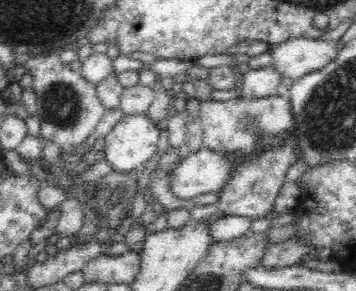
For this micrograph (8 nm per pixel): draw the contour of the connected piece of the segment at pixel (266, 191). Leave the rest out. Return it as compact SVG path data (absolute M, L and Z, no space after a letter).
M275 95L226 101L211 99L200 104L197 118L202 123L204 147L234 155L238 163L242 163L218 193L218 212L212 219L221 215L241 215L254 221L268 215L284 184L287 168L297 161L295 142L286 146L293 129L289 98Z

